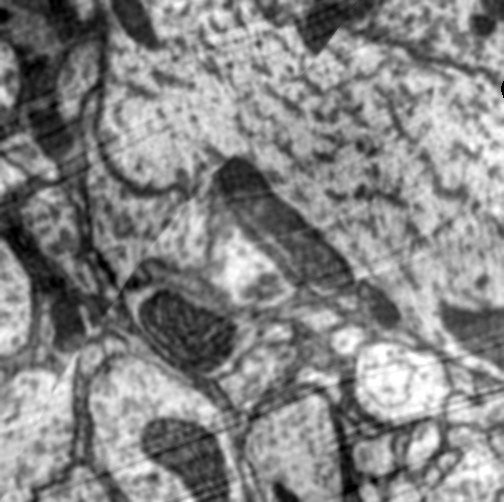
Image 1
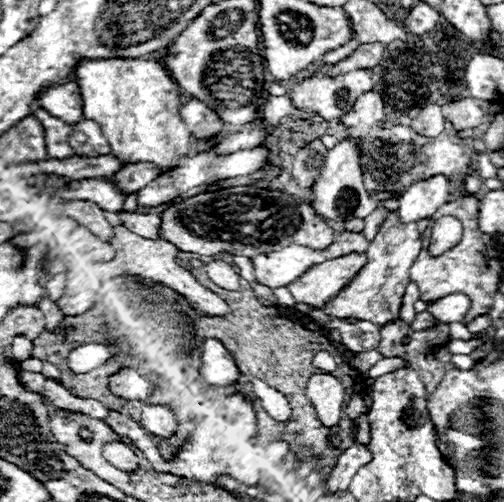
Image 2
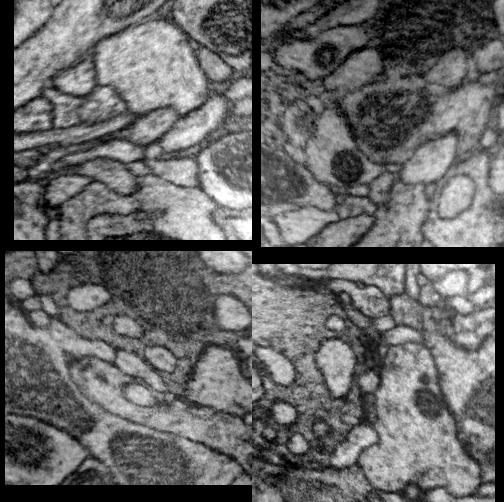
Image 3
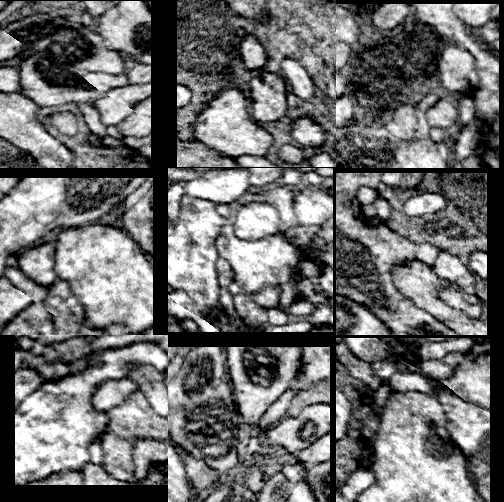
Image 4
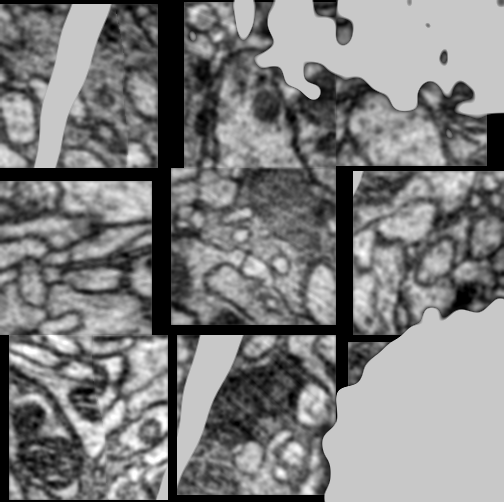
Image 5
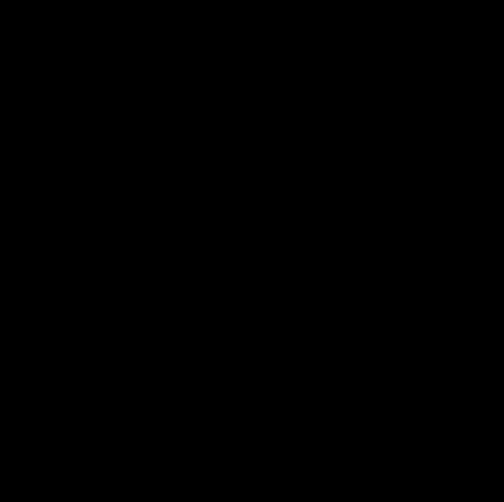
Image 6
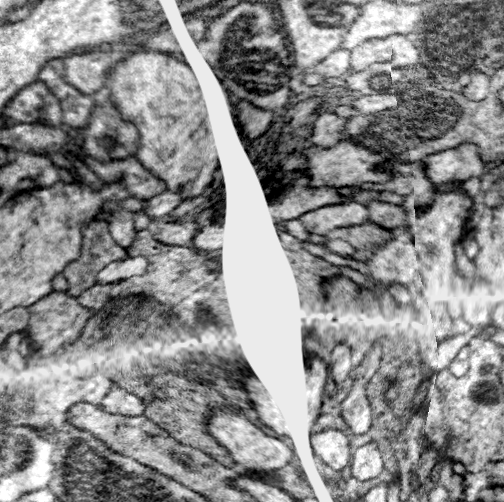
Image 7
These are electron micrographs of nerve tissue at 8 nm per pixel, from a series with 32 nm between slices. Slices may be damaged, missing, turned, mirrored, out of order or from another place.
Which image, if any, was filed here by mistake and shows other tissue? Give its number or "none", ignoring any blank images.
1

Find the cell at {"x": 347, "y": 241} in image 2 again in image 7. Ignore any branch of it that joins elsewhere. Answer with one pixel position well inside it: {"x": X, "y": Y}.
{"x": 387, "y": 215}

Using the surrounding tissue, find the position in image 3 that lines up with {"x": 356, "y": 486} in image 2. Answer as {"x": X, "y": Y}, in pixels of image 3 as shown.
{"x": 364, "y": 464}

